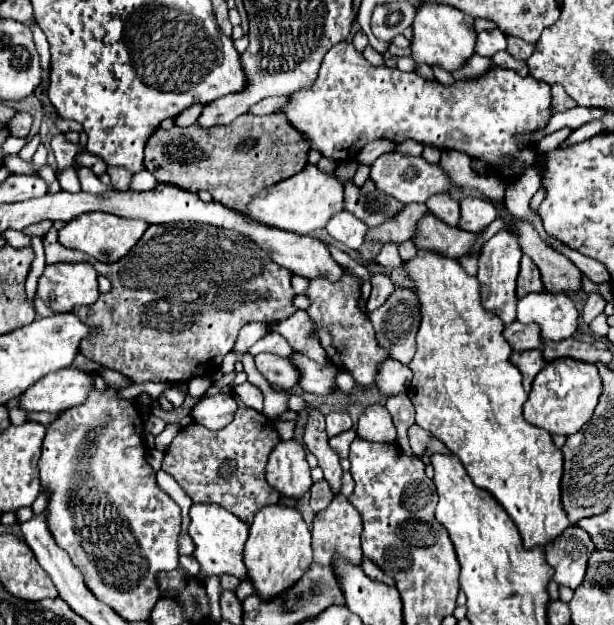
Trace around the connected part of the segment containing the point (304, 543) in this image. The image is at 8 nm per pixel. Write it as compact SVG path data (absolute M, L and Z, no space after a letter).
M268 505L256 513L256 519L250 527L250 537L244 545L244 565L248 571L248 579L254 585L256 595L262 601L270 601L298 581L306 569L312 565L312 547L310 547L310 531L302 519L302 515L284 505Z

